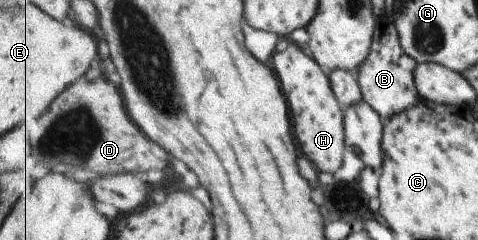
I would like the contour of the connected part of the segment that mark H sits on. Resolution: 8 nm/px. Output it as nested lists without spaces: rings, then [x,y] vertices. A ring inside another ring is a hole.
[[[287,40],[273,57],[275,71],[283,81],[283,89],[287,89],[287,99],[291,101],[291,111],[295,113],[295,135],[299,137],[299,145],[303,153],[321,169],[335,173],[347,151],[346,127],[343,109],[339,107],[338,97],[331,89],[330,77],[313,56],[305,55],[297,44]]]

